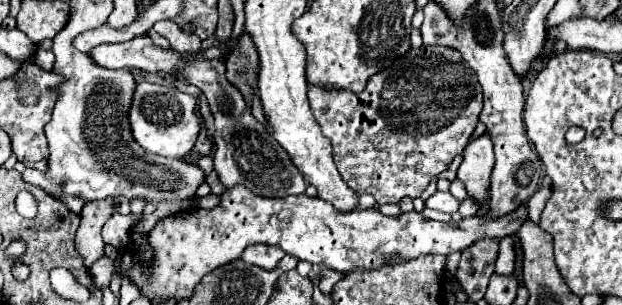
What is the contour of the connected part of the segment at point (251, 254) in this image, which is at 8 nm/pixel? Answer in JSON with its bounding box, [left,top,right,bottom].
[243,245,281,269]

